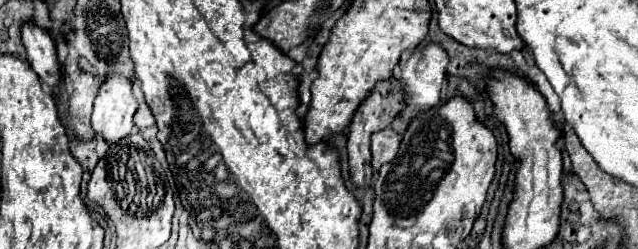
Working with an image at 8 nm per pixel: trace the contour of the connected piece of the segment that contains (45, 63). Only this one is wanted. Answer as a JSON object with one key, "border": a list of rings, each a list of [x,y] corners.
{"border":[[[27,21],[21,27],[21,41],[27,49],[27,61],[31,63],[31,69],[45,81],[45,85],[55,87],[61,79],[61,73],[55,61],[55,41],[51,35],[35,21]]]}

